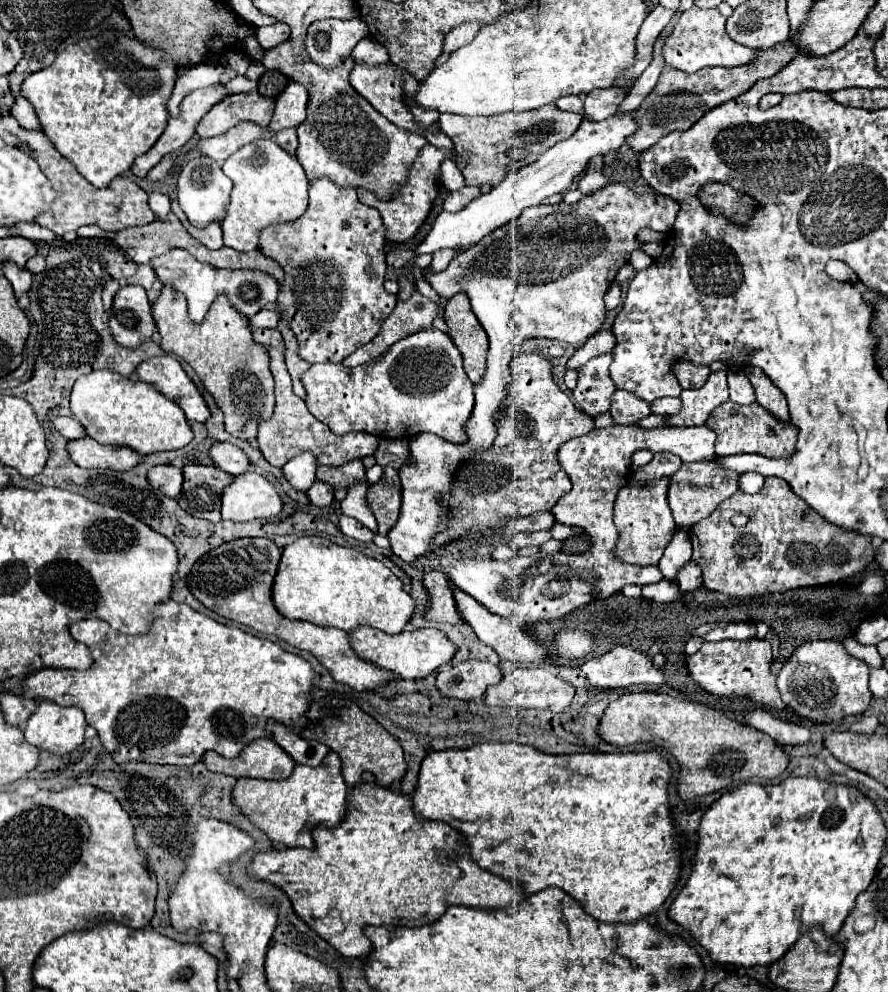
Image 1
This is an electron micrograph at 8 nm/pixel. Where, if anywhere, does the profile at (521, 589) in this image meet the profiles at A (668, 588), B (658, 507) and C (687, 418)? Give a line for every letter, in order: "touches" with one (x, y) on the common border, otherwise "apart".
A: touches (652, 583)
B: touches (617, 534)
C: touches (684, 426)

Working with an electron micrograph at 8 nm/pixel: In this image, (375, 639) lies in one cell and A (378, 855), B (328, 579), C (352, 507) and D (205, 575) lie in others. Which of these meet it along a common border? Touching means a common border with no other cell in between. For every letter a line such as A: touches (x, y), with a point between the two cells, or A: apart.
A: apart
B: touches (376, 629)
C: apart
D: touches (364, 659)

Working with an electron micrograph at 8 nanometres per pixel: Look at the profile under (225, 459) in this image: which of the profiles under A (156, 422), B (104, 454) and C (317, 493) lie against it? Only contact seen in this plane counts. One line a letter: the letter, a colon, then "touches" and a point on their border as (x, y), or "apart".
A: apart
B: apart
C: apart

